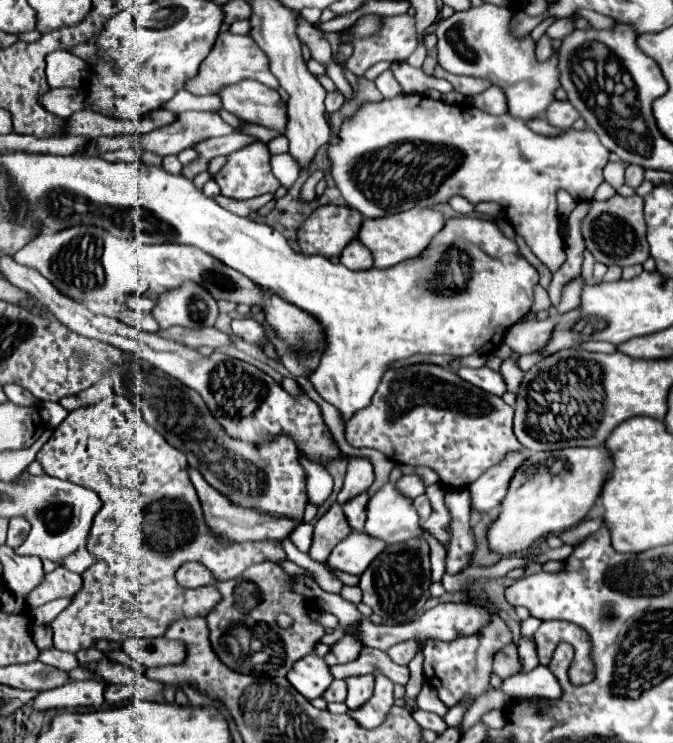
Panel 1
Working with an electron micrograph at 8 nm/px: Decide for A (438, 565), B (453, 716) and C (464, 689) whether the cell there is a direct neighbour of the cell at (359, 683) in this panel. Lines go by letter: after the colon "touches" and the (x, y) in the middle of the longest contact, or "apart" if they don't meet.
A: apart
B: apart
C: apart

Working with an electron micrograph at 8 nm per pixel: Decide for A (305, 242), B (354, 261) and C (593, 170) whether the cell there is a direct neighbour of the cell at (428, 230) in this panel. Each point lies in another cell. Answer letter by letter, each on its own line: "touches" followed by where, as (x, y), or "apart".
A: touches (360, 227)
B: touches (368, 248)
C: touches (398, 211)

